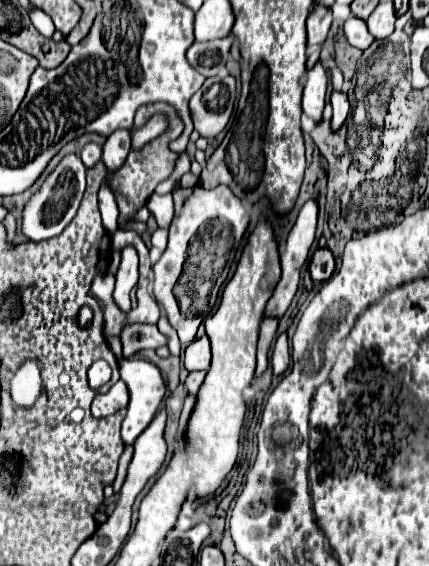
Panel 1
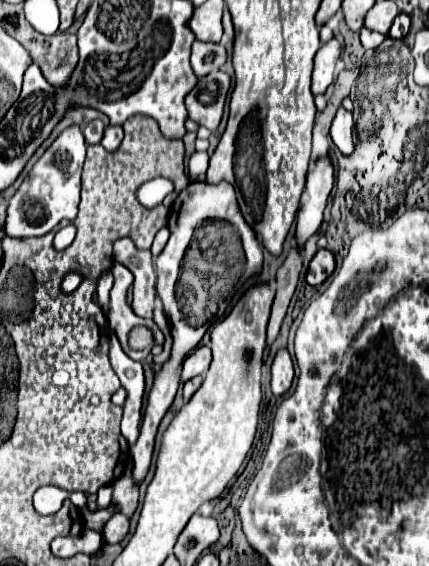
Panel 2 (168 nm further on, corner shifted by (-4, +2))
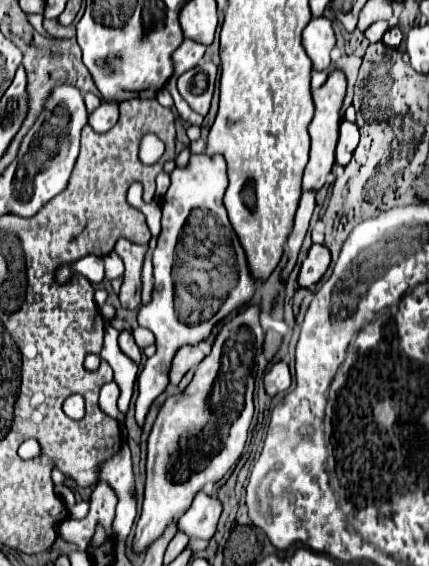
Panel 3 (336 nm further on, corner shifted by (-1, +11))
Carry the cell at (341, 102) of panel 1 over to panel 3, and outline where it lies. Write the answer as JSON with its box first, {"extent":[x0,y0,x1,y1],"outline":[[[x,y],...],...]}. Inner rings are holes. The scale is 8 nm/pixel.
{"extent":[336,121,358,165],"outline":[[[342,121],[340,123],[340,137],[338,137],[338,147],[336,147],[336,163],[338,165],[346,165],[352,159],[352,153],[358,145],[358,125],[350,123],[350,121]]]}

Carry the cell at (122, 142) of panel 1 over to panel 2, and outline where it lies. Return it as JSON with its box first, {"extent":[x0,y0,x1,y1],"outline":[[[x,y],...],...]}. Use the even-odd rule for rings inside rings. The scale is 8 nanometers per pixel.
{"extent":[103,126,123,150],"outline":[[[107,126],[105,132],[103,132],[103,148],[105,150],[117,150],[117,146],[121,144],[121,138],[123,138],[123,128],[121,126]]]}

